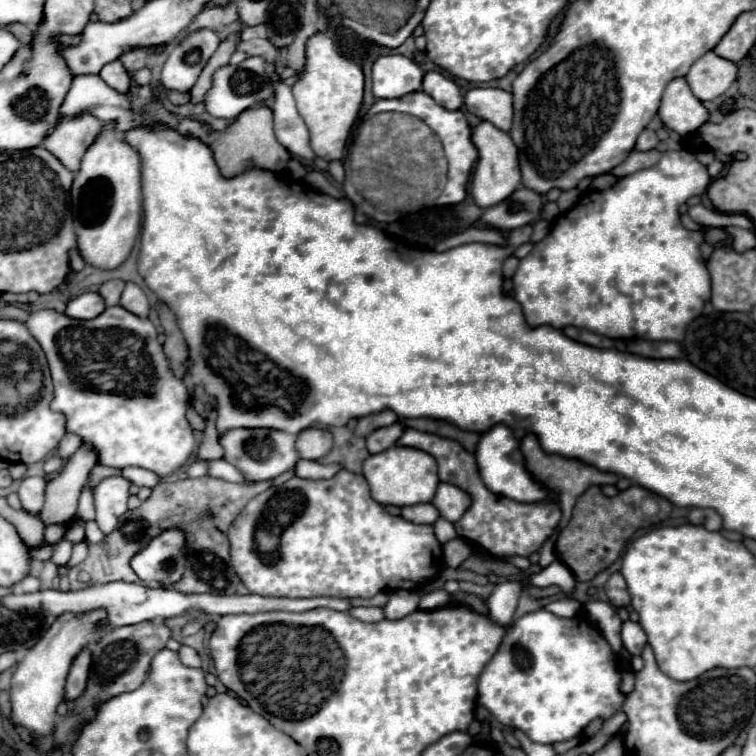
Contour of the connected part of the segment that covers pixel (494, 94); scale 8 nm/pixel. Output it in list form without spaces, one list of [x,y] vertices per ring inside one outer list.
[[[473,88],[465,96],[465,106],[481,120],[493,122],[499,130],[511,130],[513,98],[509,92],[499,88]]]

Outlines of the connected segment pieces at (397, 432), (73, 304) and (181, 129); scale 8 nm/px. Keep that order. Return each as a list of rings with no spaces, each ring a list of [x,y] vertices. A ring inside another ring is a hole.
[[[391,424],[391,426],[385,426],[381,430],[375,430],[373,434],[369,434],[365,438],[369,454],[379,454],[379,452],[391,448],[399,440],[401,434],[403,434],[403,430],[401,430],[399,424]]]
[[[87,292],[87,294],[81,294],[81,296],[73,298],[67,304],[65,314],[69,318],[77,318],[77,320],[91,320],[97,314],[101,314],[103,310],[105,310],[103,298],[99,294],[95,294],[95,292]]]
[[[261,106],[257,110],[245,110],[245,114],[241,114],[241,118],[237,118],[237,122],[231,124],[225,132],[217,132],[195,120],[185,120],[185,122],[177,124],[175,130],[185,138],[201,138],[203,142],[209,142],[213,156],[215,156],[215,164],[223,178],[235,178],[251,168],[269,170],[269,172],[279,174],[285,170],[285,166],[291,158],[287,148],[283,148],[273,134],[273,114],[267,106]]]

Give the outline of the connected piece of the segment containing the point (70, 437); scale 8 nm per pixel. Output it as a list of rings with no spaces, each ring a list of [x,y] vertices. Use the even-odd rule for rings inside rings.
[[[65,434],[65,436],[63,436],[63,440],[59,442],[59,446],[57,446],[57,452],[55,452],[55,454],[57,454],[59,458],[67,460],[67,458],[69,458],[69,456],[79,448],[79,446],[81,446],[81,440],[79,440],[75,434]]]

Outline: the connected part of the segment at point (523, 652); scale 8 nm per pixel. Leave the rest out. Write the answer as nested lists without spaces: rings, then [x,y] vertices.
[[[535,610],[507,628],[503,642],[479,678],[479,704],[501,724],[523,730],[533,742],[555,744],[577,736],[593,718],[615,714],[625,696],[619,690],[621,676],[603,634],[583,616],[559,618],[547,610]]]

